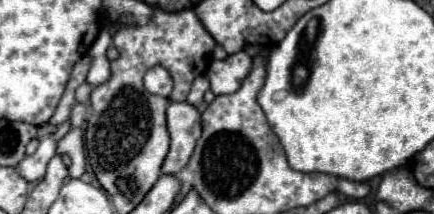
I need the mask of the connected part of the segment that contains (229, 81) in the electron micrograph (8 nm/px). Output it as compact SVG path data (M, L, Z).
M245 51L229 55L223 61L211 61L207 71L211 81L211 91L215 95L235 93L241 87L241 81L247 77L251 69L251 61L253 59Z

